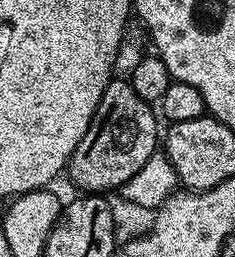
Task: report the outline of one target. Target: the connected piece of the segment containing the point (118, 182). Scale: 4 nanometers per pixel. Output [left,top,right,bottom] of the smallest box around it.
[66,79,161,195]

